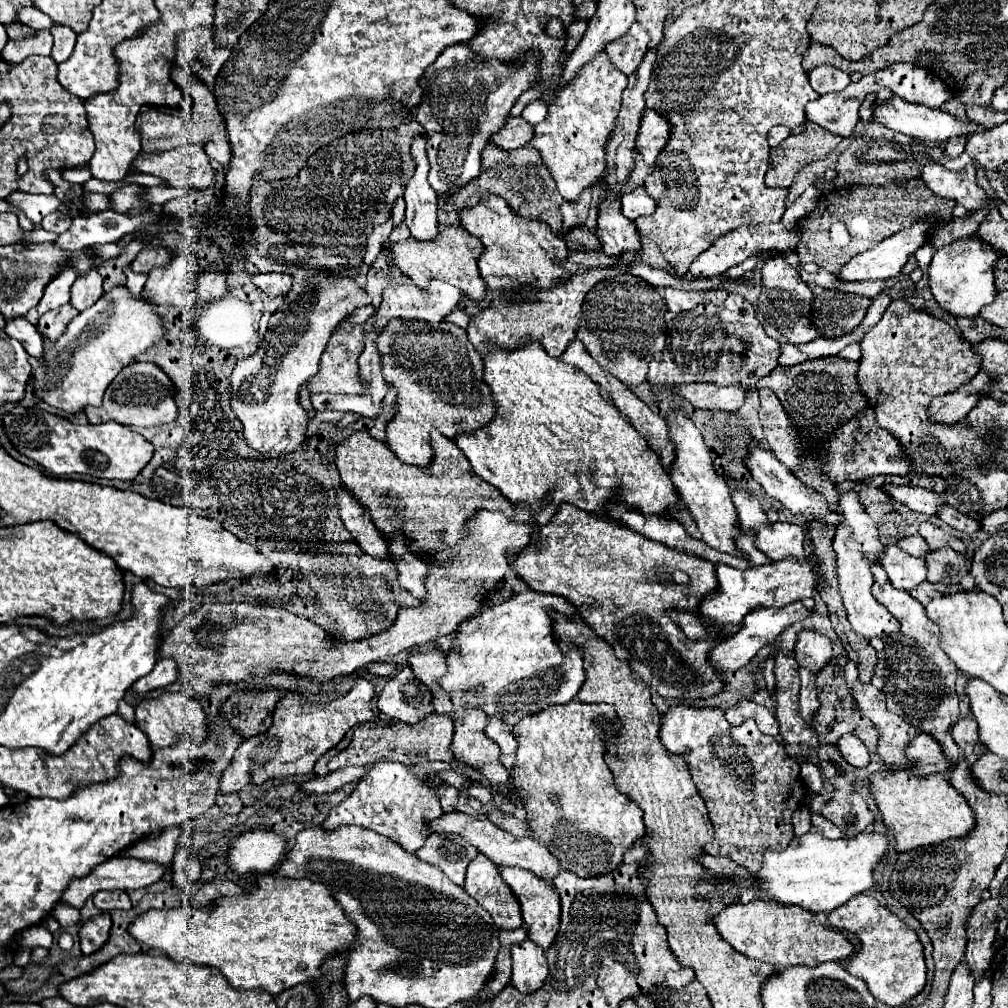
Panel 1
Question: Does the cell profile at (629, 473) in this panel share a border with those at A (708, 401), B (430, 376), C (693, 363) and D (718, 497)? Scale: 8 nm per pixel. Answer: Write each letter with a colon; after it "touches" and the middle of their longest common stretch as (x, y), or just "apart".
A: apart
B: touches (492, 399)
C: apart
D: touches (675, 485)

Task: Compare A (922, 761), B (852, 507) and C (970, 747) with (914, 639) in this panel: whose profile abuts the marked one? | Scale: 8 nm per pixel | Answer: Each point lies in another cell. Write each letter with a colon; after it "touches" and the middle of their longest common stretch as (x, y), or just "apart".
A: touches (939, 746)
B: touches (881, 603)
C: touches (955, 742)

